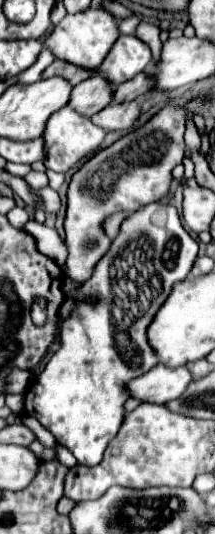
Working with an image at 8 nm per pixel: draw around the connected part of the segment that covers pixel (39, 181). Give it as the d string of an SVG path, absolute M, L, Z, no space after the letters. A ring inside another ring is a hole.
M31 170L31 172L25 176L25 182L29 184L29 188L31 188L33 192L37 192L37 190L49 186L47 174L45 174L45 172L35 172L35 170Z

